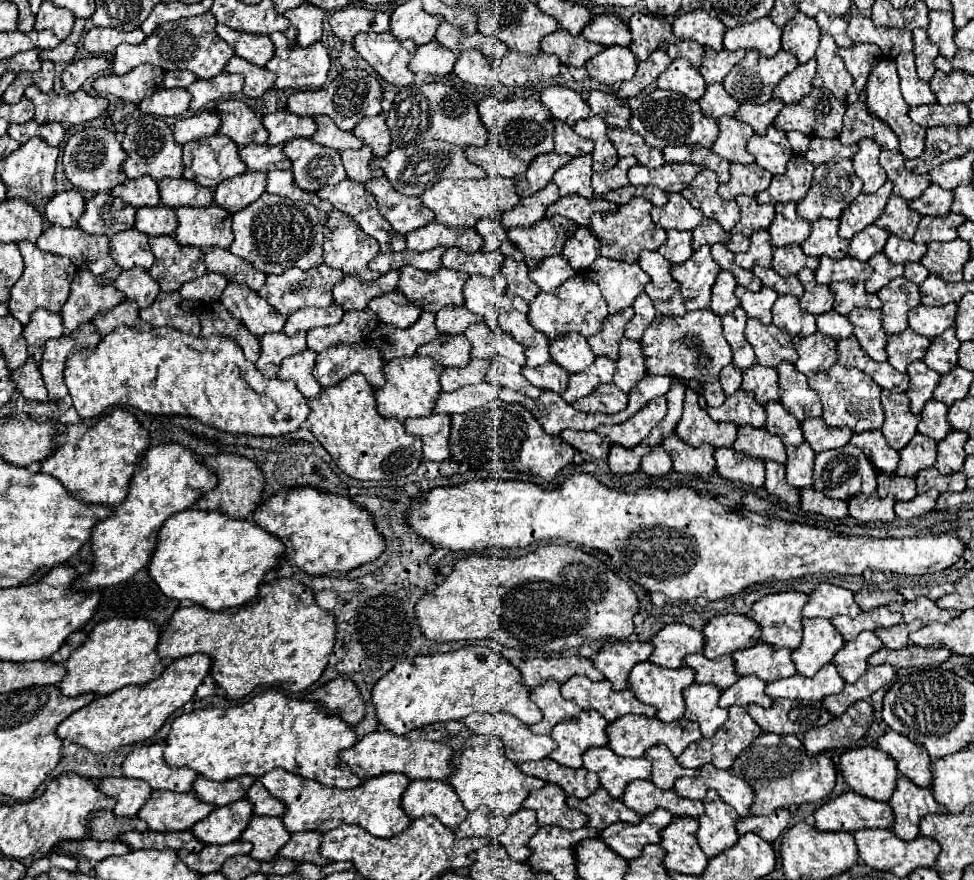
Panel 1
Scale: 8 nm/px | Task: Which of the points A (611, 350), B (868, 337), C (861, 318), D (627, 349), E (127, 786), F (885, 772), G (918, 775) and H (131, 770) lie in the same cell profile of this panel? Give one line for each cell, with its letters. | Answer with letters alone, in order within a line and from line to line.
A
B C
D
E
F
G
H

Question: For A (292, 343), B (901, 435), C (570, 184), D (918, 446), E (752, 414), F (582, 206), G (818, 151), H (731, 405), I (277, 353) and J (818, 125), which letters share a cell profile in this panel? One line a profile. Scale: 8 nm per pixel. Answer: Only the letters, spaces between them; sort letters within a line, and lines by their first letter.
A I
B
C
D
E H
F
G
J

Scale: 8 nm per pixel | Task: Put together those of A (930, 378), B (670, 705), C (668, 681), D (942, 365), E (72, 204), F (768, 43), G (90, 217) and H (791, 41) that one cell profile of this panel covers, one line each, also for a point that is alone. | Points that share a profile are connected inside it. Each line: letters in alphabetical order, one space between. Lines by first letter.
A
B C
D
E
F
G
H

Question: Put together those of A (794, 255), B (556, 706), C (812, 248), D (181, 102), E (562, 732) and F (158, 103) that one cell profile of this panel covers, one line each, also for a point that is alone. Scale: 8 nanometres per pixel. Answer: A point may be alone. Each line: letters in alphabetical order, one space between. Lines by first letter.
A
B
C
D F
E

